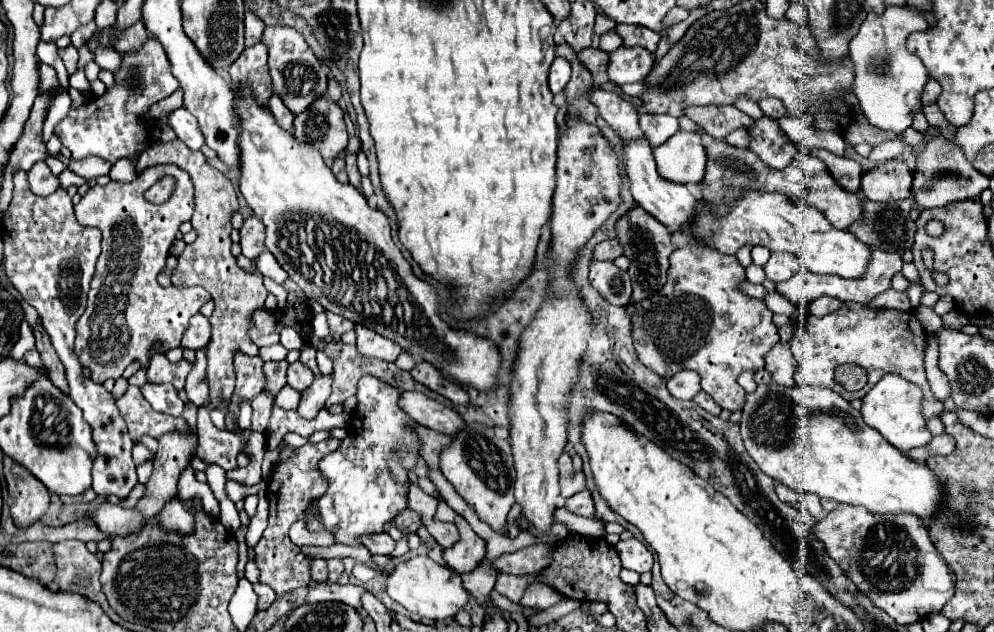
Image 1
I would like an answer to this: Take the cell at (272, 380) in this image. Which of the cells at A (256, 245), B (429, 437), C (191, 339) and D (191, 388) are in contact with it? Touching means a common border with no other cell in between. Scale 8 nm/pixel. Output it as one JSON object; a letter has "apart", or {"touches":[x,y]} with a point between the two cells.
{"A":"apart","B":"apart","C":"apart","D":"apart"}

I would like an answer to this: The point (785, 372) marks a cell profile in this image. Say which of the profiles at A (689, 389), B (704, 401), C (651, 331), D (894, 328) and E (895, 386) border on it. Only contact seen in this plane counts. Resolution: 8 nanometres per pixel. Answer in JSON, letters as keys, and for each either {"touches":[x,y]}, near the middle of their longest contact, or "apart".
{"A":"apart","B":"apart","C":{"touches":[767,352]},"D":{"touches":[795,362]},"E":"apart"}

